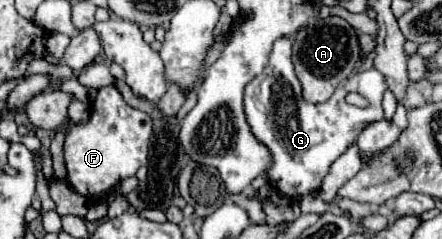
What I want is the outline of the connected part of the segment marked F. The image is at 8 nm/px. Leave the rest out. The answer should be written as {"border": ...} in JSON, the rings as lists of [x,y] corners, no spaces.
{"border":[[[116,86],[100,88],[90,108],[88,124],[76,124],[66,134],[64,160],[68,184],[90,202],[96,202],[106,192],[114,190],[122,178],[134,176],[138,168],[148,162],[152,120],[146,112],[128,106]]]}

